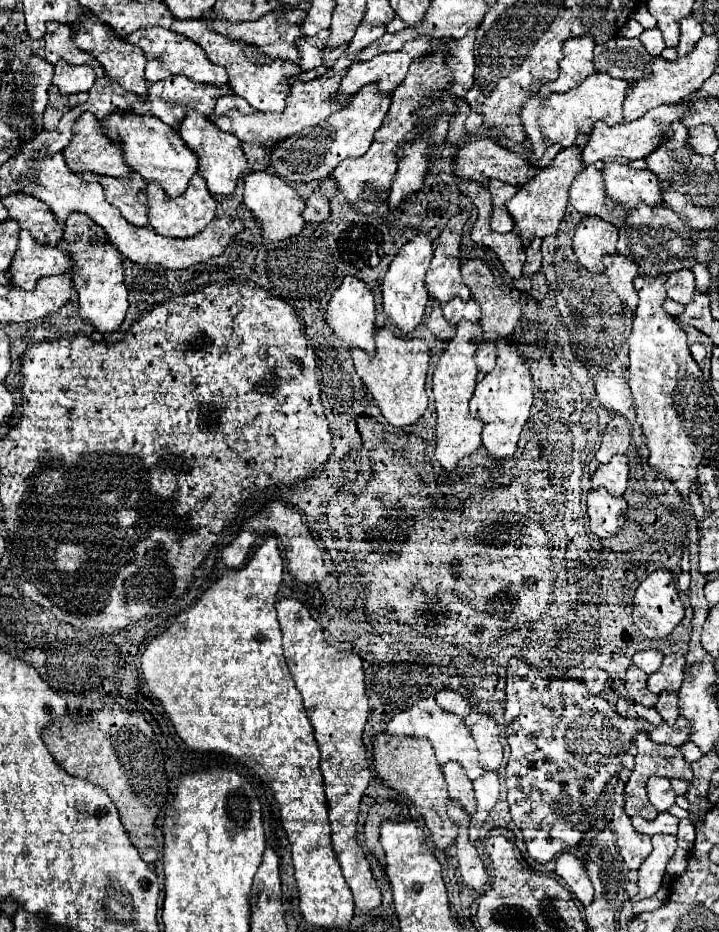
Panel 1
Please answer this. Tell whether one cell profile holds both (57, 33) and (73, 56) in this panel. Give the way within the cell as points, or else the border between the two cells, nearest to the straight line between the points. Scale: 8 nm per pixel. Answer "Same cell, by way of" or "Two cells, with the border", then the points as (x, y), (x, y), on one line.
Same cell, by way of (66, 45)

